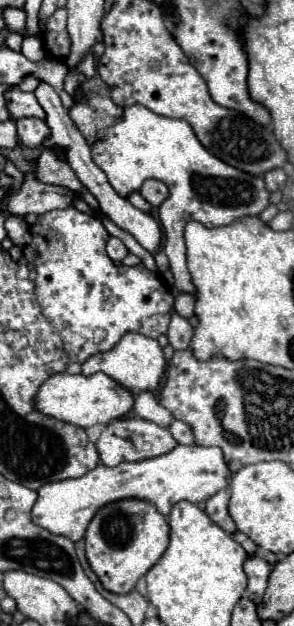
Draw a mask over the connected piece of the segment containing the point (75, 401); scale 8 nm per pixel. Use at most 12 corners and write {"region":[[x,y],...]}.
{"region":[[56,373],[36,409],[78,427],[106,425],[134,395],[104,373]]}

